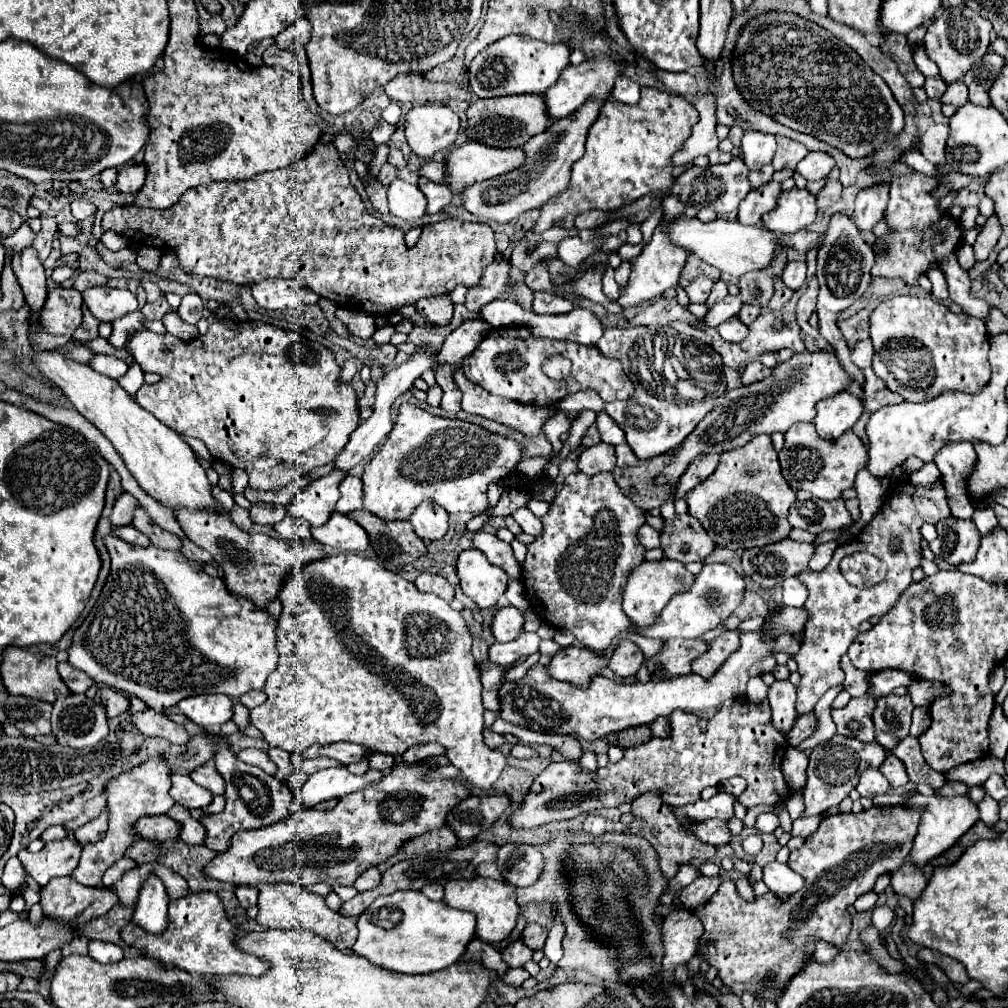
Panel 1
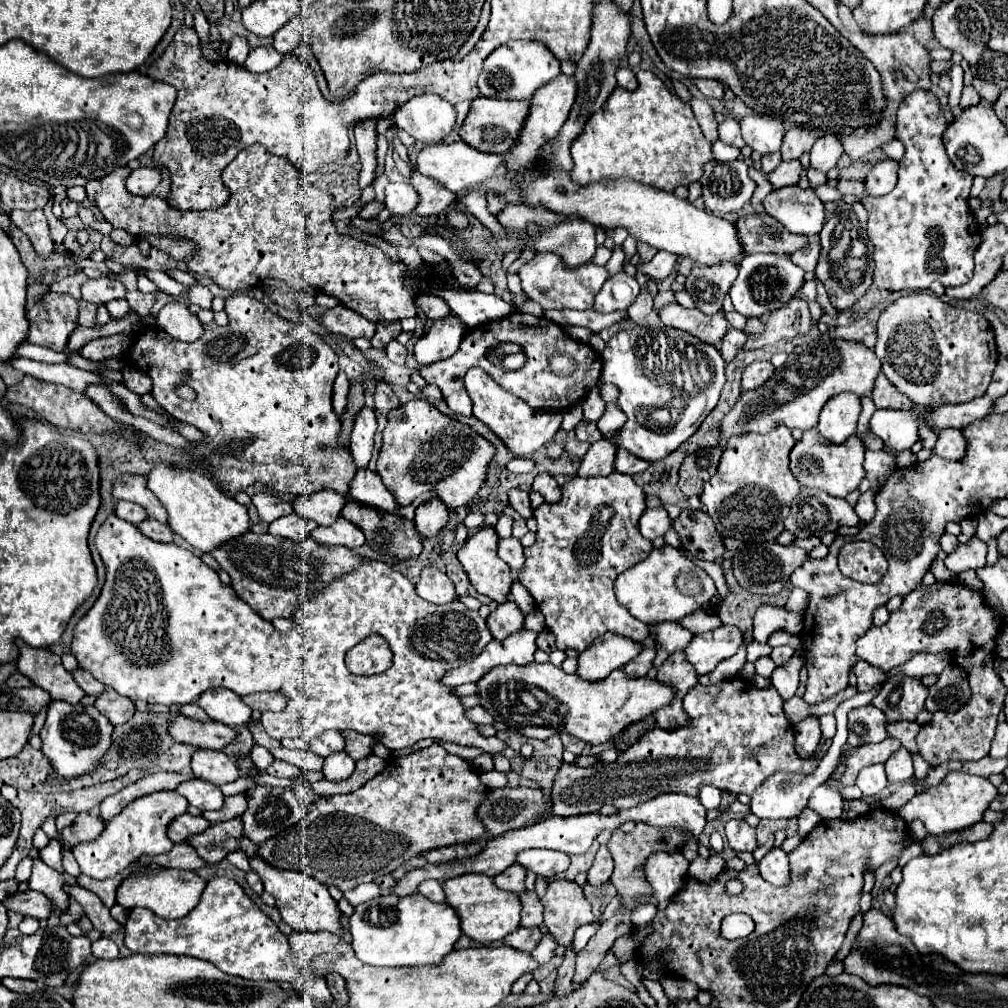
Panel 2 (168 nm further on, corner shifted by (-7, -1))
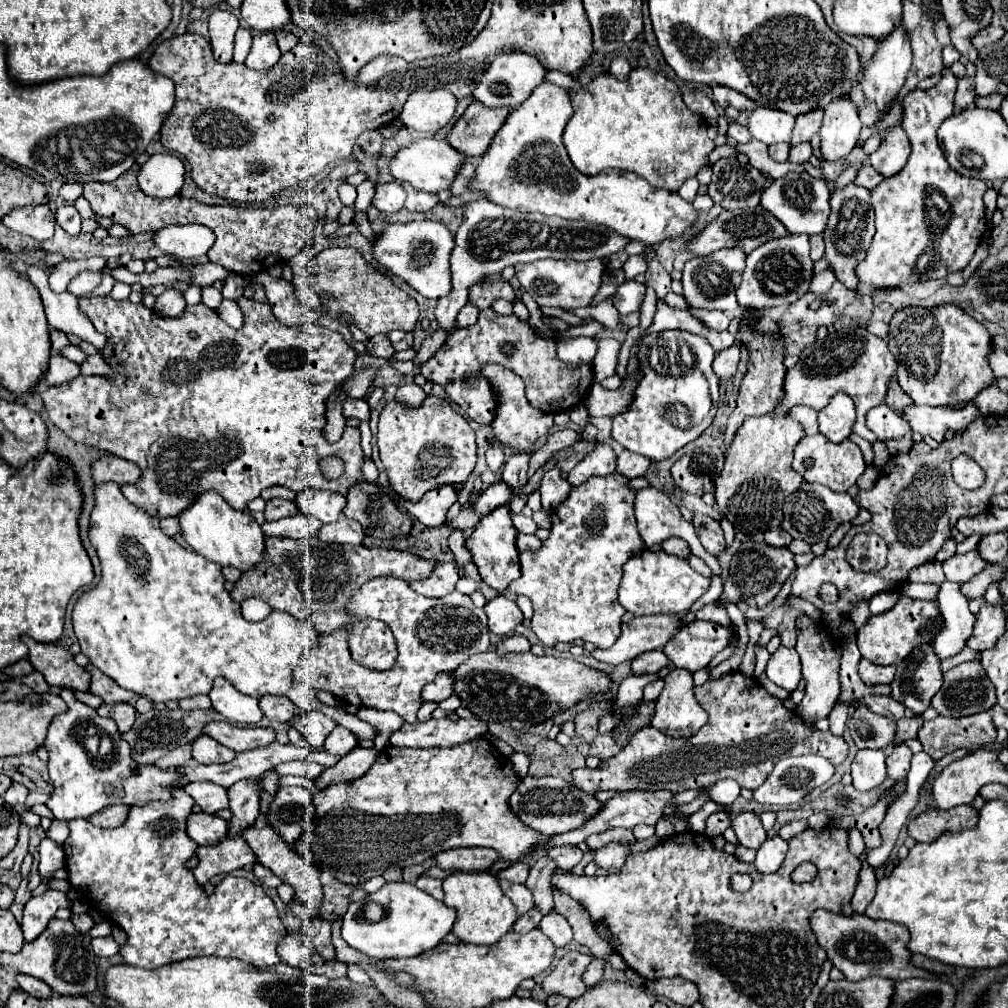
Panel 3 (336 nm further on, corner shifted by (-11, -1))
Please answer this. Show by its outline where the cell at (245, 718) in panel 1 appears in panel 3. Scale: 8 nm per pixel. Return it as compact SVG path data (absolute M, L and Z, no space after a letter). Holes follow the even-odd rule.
M271 770L271 772L265 772L263 774L263 790L267 790L271 796L275 796L275 792L279 790L279 786L277 786L277 782L279 782L279 776L275 774L275 770Z

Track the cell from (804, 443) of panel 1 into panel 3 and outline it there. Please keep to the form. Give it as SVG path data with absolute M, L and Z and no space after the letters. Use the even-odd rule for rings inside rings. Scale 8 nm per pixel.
M817 434L817 436L805 436L795 446L793 468L807 482L823 484L823 486L831 488L833 492L847 492L857 482L857 478L863 474L865 460L863 460L863 454L861 454L859 446L853 444L849 438L843 440L843 442L839 442L839 444L831 444L823 434Z

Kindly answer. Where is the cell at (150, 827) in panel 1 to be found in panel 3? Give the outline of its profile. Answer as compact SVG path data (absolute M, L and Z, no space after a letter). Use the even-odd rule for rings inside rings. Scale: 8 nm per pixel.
M191 814L187 820L187 834L199 842L199 846L209 846L221 842L229 832L229 822L215 814Z

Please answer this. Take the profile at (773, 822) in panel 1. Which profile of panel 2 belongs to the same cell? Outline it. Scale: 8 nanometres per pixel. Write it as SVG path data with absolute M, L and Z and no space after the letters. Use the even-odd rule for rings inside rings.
M847 698L847 700L843 700L843 702L837 706L837 710L835 710L837 734L835 734L835 738L831 740L831 748L829 748L827 756L821 760L821 764L817 766L817 770L815 770L813 774L801 776L801 774L797 774L797 772L787 772L787 774L785 774L785 772L777 772L777 774L769 776L769 778L763 782L763 786L759 786L759 788L755 790L755 794L751 796L751 804L749 804L749 806L751 806L751 812L753 812L757 818L765 818L765 820L791 820L791 818L797 818L797 816L801 814L801 810L807 808L807 802L809 802L813 790L815 790L817 786L821 786L821 784L831 776L831 772L835 770L835 766L837 766L837 762L839 762L839 758L841 758L841 746L843 746L845 740L847 740L847 714L849 714L849 710L853 710L853 708L857 708L857 702L855 702L853 698Z

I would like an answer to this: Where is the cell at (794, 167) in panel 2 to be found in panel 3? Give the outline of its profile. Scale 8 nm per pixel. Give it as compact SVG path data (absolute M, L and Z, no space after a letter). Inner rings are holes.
M801 142L799 146L791 146L789 162L801 164L801 162L807 162L809 156L811 156L811 144L809 144L809 142Z

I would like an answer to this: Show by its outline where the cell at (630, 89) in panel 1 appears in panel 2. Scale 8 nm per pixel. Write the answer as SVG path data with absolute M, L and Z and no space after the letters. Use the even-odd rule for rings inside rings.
M619 68L619 70L617 70L617 84L619 84L623 90L635 90L635 88L637 88L635 72L633 72L631 68Z

